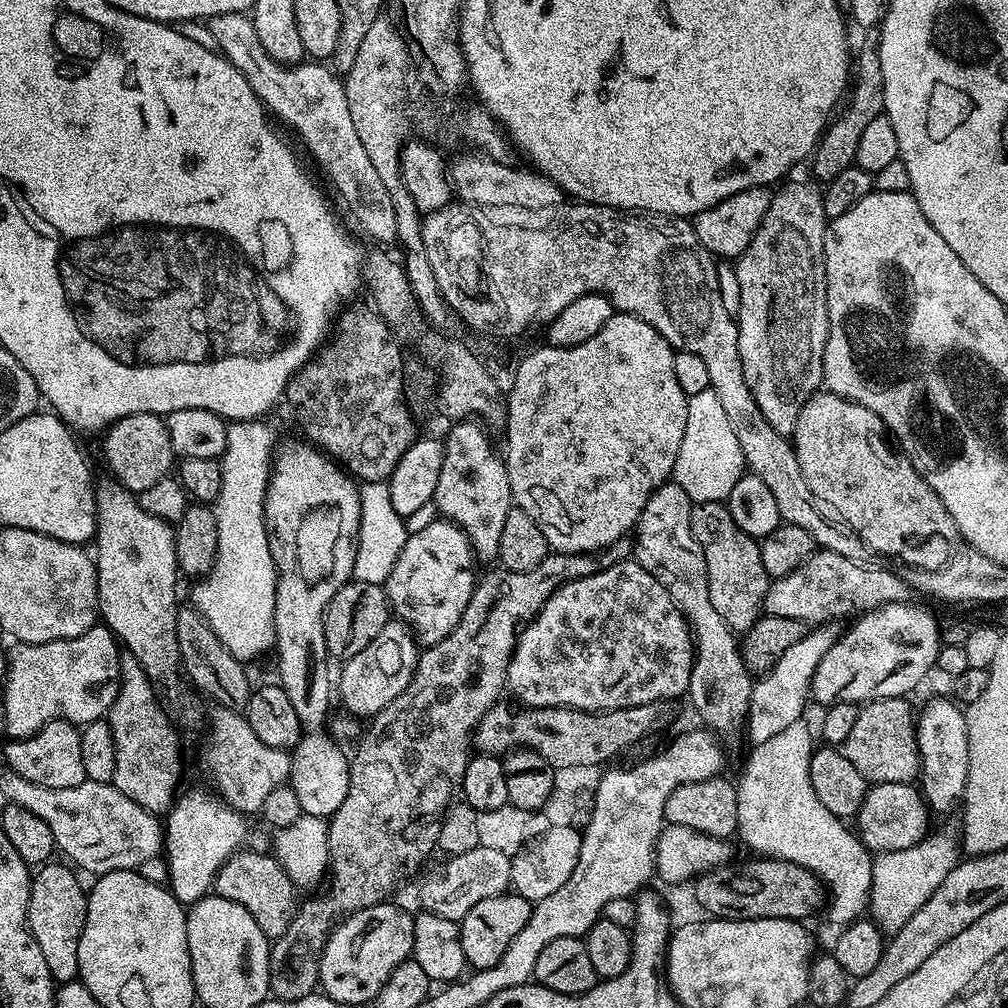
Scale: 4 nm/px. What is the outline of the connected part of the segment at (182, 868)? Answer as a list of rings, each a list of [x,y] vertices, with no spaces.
[[[205,788],[181,791],[168,809],[162,824],[163,851],[168,861],[167,887],[185,906],[195,904],[213,891],[218,870],[235,852],[241,851],[248,840],[245,813],[235,812],[215,791]]]

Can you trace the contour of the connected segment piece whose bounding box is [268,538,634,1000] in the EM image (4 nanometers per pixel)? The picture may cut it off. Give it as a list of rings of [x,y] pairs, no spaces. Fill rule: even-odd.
[[[625,538],[599,548],[597,552],[553,551],[534,570],[495,570],[477,579],[476,588],[458,626],[454,626],[454,630],[450,630],[442,642],[427,645],[419,653],[416,672],[406,690],[402,690],[402,694],[390,702],[390,706],[371,717],[369,724],[372,725],[366,728],[369,736],[365,735],[355,745],[356,757],[353,755],[350,760],[346,798],[342,798],[342,806],[338,806],[338,810],[328,820],[328,893],[316,896],[305,904],[303,901],[293,911],[290,926],[286,926],[286,934],[271,941],[268,950],[268,991],[275,999],[297,1000],[313,995],[320,982],[320,959],[324,943],[337,921],[351,912],[385,903],[391,897],[388,895],[396,888],[396,880],[414,871],[437,847],[441,820],[453,803],[452,795],[455,792],[457,795],[464,783],[470,759],[470,737],[482,717],[503,697],[500,695],[505,695],[510,658],[516,649],[516,637],[520,629],[536,619],[550,594],[554,594],[554,590],[568,580],[610,570],[610,566],[631,560],[633,556],[633,541]]]

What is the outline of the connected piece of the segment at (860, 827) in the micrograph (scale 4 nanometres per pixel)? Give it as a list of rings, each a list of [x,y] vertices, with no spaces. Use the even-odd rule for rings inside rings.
[[[915,783],[872,784],[860,811],[854,817],[854,831],[873,854],[906,850],[929,835],[928,816],[930,817],[928,802],[924,799],[923,791]]]

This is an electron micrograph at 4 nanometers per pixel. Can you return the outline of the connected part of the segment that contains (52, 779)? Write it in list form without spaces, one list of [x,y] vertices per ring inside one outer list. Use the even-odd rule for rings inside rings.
[[[51,720],[28,739],[8,743],[12,744],[4,748],[4,756],[8,759],[7,767],[26,778],[26,782],[54,790],[66,790],[78,786],[86,778],[82,770],[80,728],[75,724],[65,720]]]

